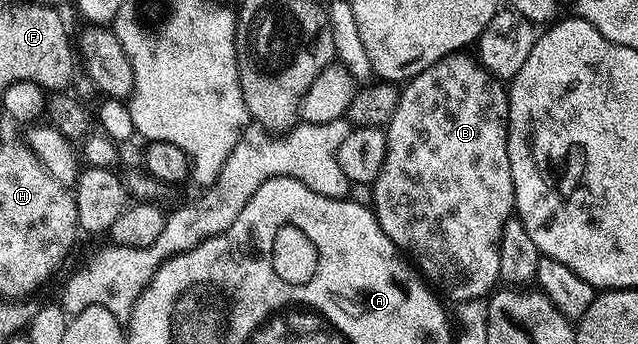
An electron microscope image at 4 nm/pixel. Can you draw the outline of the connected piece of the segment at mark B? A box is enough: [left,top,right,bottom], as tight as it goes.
[371,51,515,303]

